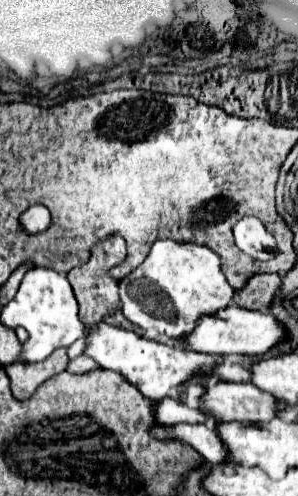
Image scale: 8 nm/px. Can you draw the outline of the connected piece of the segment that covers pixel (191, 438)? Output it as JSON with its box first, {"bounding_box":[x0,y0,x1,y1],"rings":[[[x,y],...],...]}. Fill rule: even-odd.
{"bounding_box":[150,424,226,464],"rings":[[[156,424],[150,426],[150,436],[158,440],[182,440],[190,444],[196,452],[200,452],[210,464],[226,462],[226,450],[222,450],[222,442],[218,442],[214,428],[204,424]]]}

